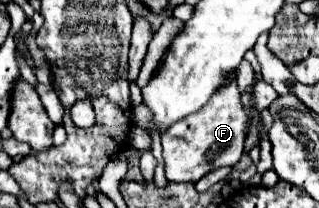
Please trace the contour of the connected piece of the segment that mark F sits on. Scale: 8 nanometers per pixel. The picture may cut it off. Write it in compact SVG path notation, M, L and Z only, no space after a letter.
M232 81L230 85L218 89L214 99L210 99L202 111L170 125L162 133L166 179L170 183L196 183L222 165L236 165L244 151L244 127L246 113L240 103L236 81Z

